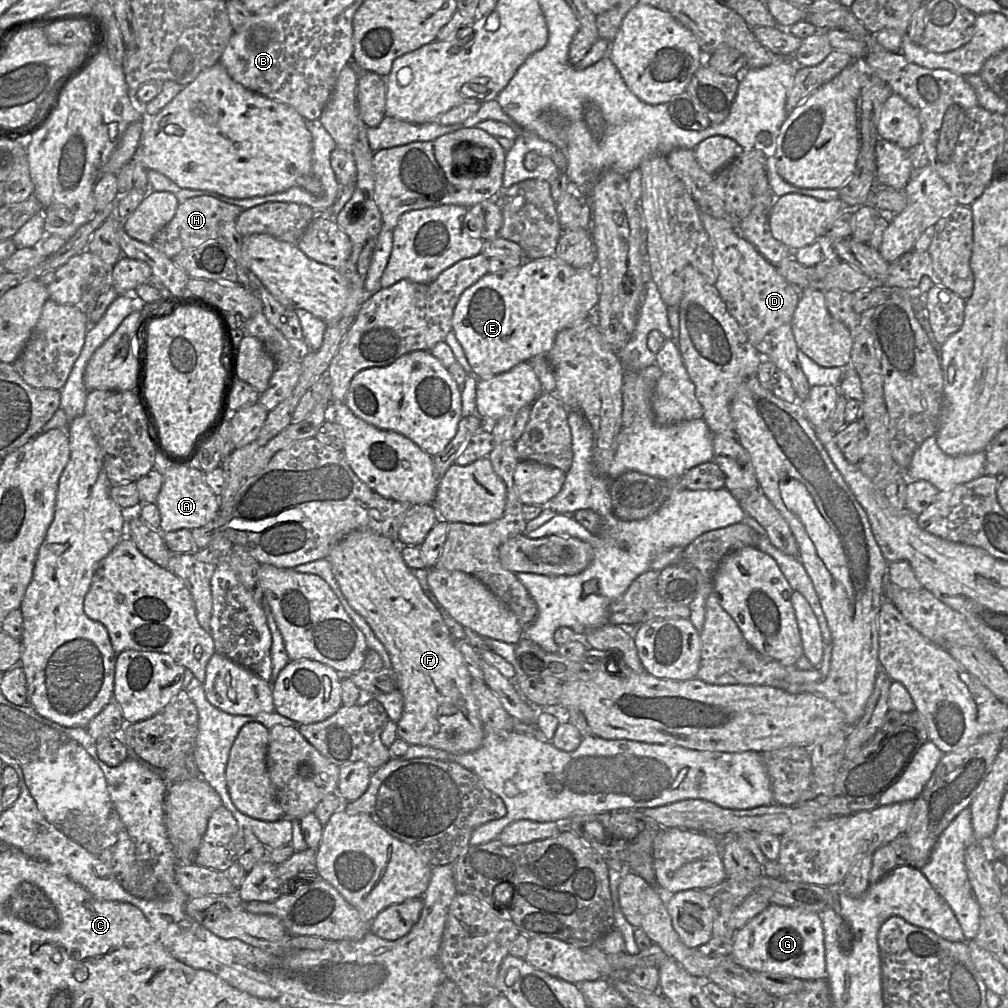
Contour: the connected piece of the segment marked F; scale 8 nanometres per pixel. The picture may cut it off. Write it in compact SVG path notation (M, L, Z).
M356 530L333 547L326 559L349 605L367 621L390 656L398 690L404 698L403 713L397 722L398 737L410 745L431 746L452 753L479 748L485 727L472 693L472 675L441 613L405 563L399 543L368 530Z

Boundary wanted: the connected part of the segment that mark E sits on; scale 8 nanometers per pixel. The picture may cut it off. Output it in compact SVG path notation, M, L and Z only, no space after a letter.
M555 255L524 260L518 267L488 273L467 288L460 296L453 312L452 332L461 344L473 373L478 379L489 379L511 370L531 358L547 354L556 335L589 318L599 301L597 264L593 270L574 268Z

